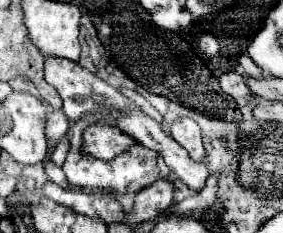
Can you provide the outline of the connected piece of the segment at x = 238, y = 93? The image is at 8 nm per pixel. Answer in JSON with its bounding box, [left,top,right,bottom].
[219,71,251,99]

